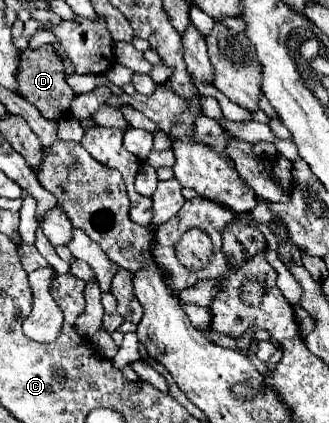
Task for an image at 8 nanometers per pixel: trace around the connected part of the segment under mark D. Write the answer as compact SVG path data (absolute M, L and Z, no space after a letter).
M38 47L26 49L20 53L20 75L16 75L18 91L24 99L28 99L46 119L60 119L68 115L70 103L76 97L74 89L66 83L62 63L54 55L52 47Z

